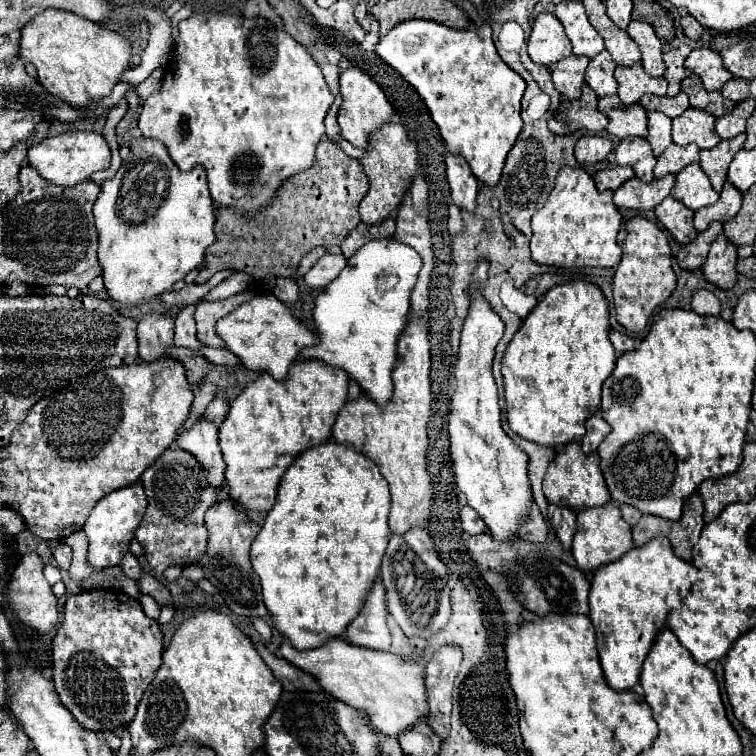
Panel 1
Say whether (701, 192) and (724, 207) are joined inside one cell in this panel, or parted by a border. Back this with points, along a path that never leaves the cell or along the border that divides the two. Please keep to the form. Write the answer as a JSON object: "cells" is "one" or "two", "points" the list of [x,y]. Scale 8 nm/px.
{"cells":"two","points":[[695,212],[716,203],[720,198],[720,194]]}

